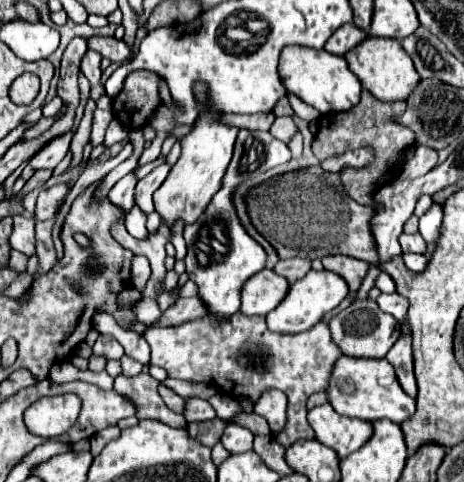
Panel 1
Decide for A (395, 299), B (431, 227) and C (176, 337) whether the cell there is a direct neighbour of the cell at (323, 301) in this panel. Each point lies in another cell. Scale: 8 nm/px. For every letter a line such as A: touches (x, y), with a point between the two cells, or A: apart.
A: apart
B: apart
C: touches (287, 333)

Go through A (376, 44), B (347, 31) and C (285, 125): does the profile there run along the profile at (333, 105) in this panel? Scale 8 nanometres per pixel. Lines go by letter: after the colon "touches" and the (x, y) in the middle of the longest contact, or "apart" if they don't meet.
A: touches (353, 72)
B: touches (333, 53)
C: apart

